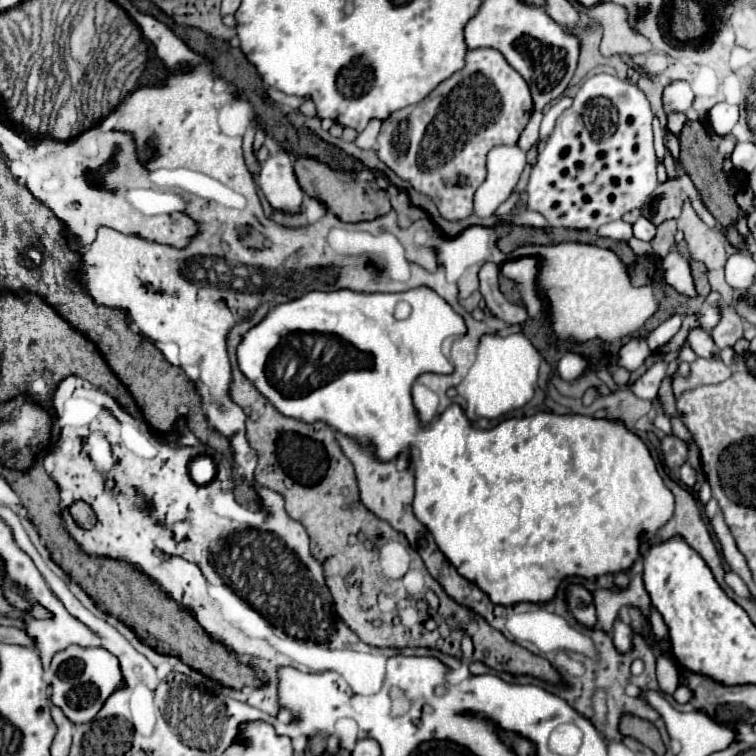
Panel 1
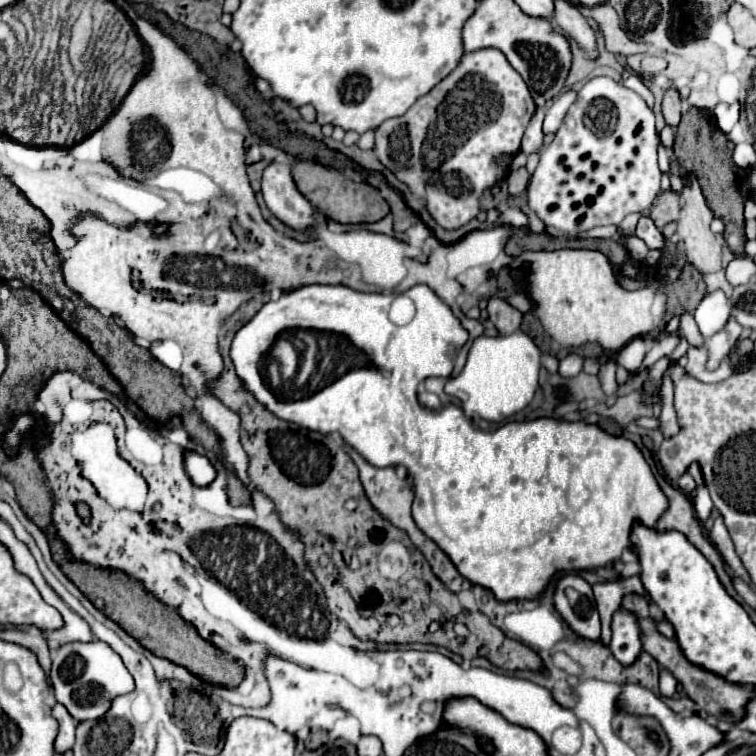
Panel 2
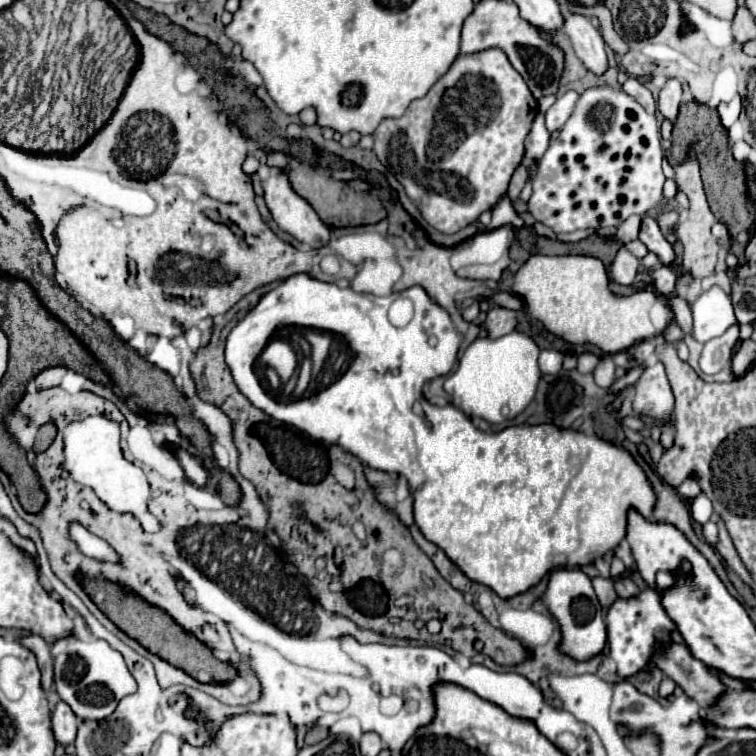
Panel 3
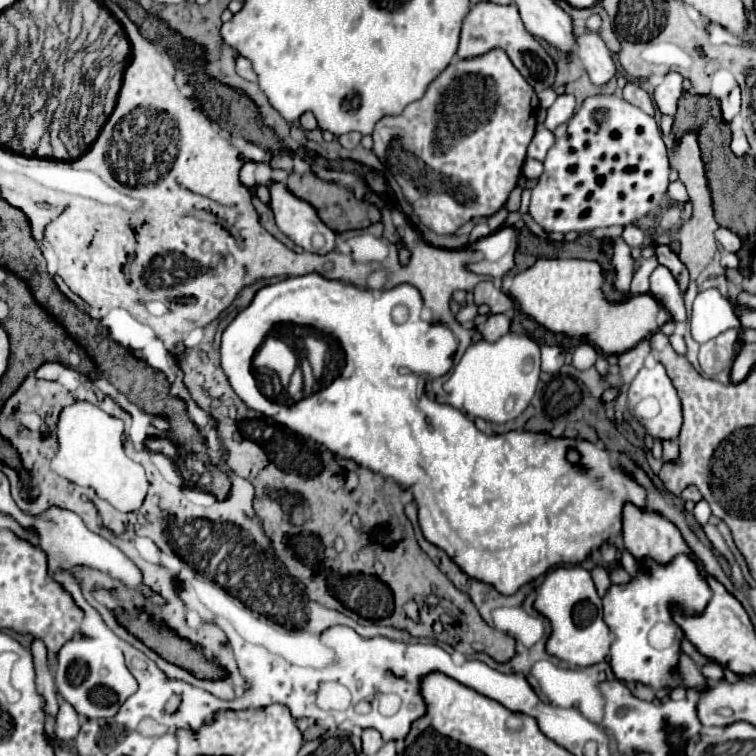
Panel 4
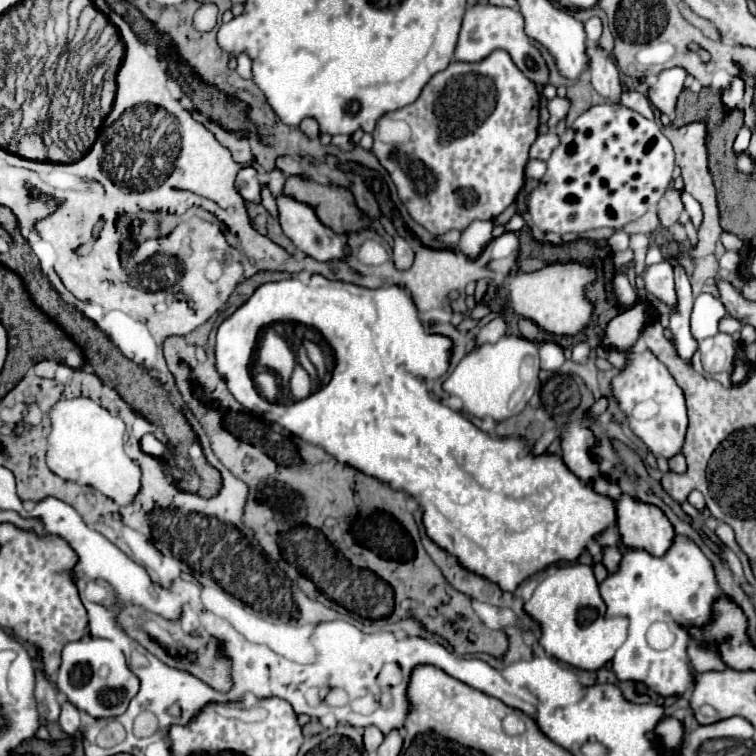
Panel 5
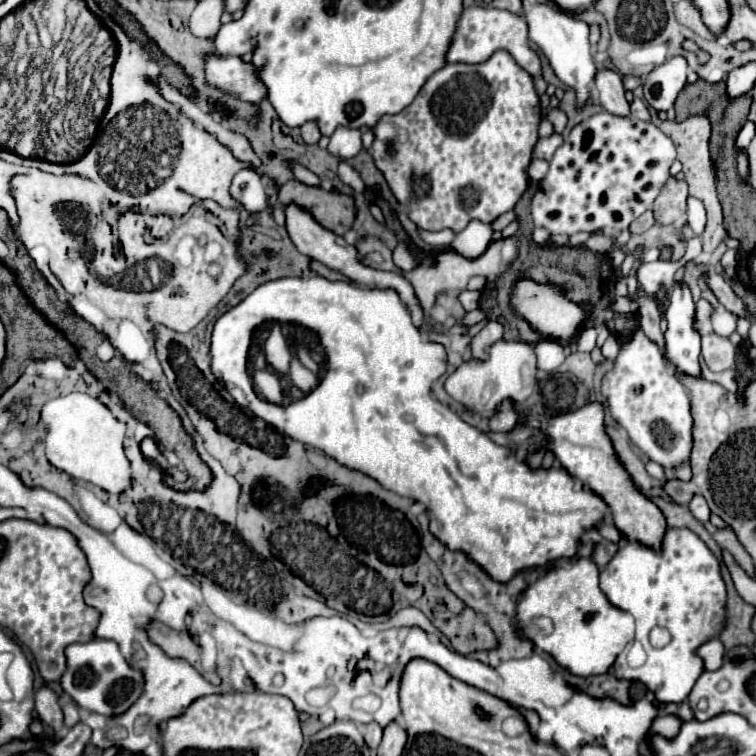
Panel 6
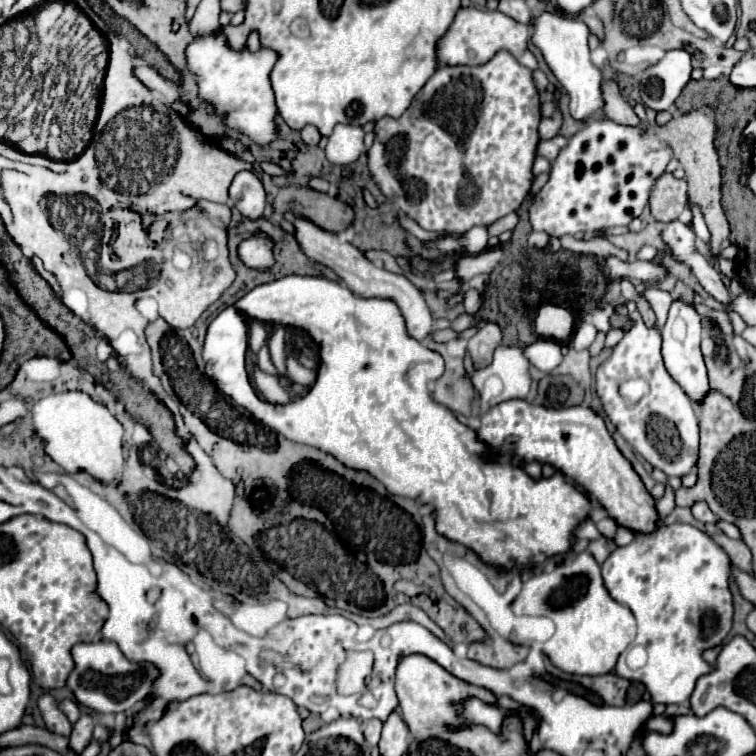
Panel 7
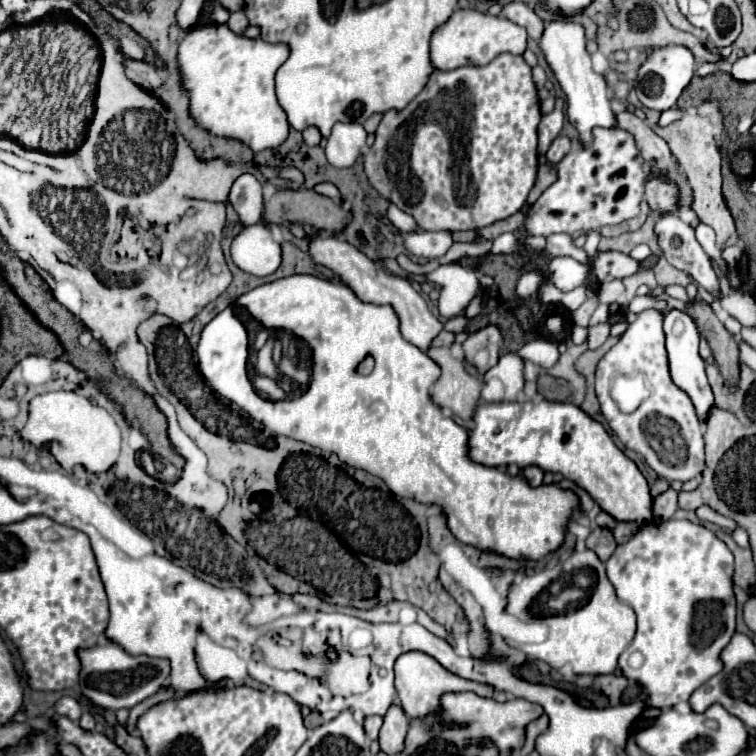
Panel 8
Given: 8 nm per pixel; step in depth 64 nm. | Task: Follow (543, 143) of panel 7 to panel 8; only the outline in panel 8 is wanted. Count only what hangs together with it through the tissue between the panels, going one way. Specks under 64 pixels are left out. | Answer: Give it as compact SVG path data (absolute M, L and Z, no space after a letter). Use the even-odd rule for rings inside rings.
M558 136L558 138L552 140L552 144L546 152L546 158L548 158L550 164L558 164L568 150L570 150L570 140L566 136Z

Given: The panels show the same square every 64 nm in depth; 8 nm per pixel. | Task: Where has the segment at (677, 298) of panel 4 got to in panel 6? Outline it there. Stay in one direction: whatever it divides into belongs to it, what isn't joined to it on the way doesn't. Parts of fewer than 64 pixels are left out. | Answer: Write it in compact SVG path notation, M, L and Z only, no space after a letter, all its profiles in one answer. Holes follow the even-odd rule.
M656 260L650 264L642 264L638 268L638 282L648 294L656 296L668 296L670 286L674 284L674 274L678 270L676 262L666 262L666 260Z

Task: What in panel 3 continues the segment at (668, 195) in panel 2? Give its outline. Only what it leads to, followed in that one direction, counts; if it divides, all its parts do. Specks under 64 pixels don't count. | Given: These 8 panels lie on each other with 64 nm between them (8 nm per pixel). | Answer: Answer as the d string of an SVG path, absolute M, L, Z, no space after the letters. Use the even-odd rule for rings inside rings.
M676 210L660 212L660 214L656 216L656 220L658 220L658 224L660 224L660 228L662 228L664 232L670 232L670 228L672 228L672 226L674 226L674 222L676 222L676 218L678 218Z

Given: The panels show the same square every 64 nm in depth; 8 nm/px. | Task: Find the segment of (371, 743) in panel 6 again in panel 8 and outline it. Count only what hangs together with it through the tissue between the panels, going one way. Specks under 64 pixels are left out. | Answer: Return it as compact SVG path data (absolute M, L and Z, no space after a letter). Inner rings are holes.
M368 716L364 720L364 732L370 740L378 740L378 732L380 732L380 726L382 726L382 718L380 716Z

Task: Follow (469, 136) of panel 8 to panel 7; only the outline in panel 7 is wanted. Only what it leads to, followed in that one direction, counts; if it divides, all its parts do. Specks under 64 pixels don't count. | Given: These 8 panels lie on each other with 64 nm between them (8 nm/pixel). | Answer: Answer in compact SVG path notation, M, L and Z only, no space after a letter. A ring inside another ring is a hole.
M500 50L482 66L440 66L400 118L384 116L376 124L376 140L368 150L368 166L382 194L424 230L462 234L476 224L490 226L498 218L518 210L534 180L532 162L540 142L538 124L540 100L532 72L518 64L510 52Z

